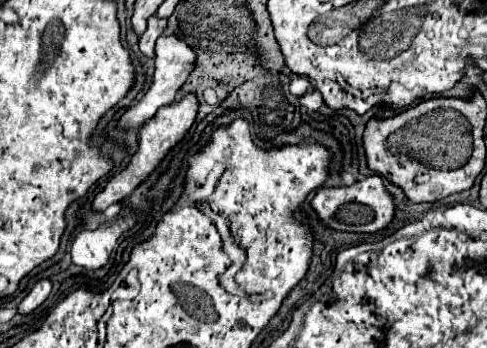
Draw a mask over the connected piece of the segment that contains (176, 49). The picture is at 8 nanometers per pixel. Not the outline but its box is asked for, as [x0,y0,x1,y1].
[118,35,196,129]

